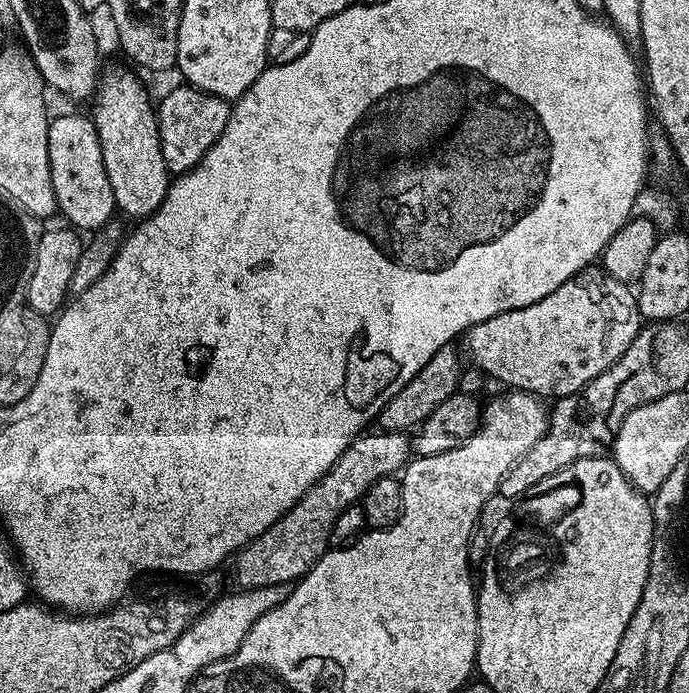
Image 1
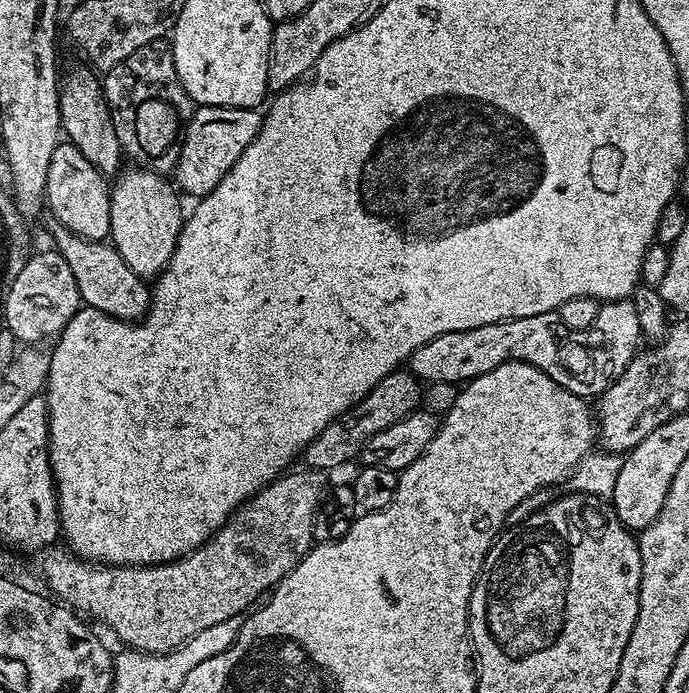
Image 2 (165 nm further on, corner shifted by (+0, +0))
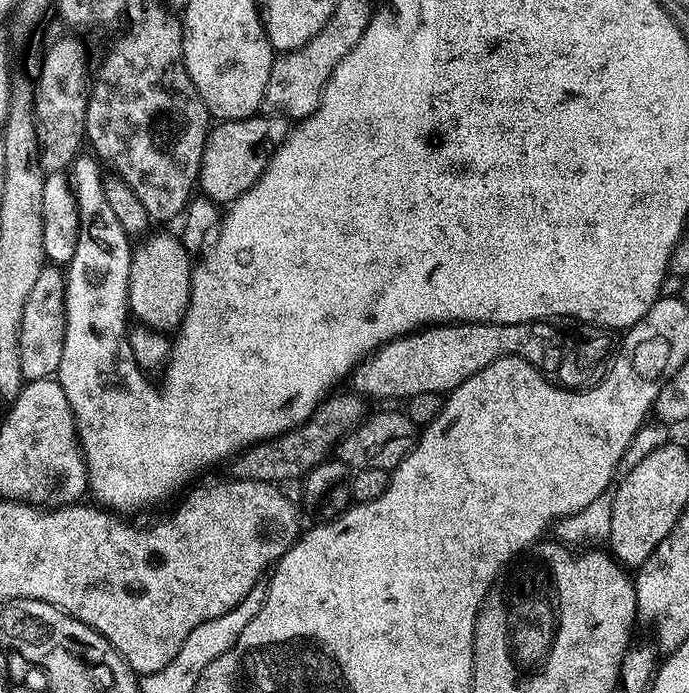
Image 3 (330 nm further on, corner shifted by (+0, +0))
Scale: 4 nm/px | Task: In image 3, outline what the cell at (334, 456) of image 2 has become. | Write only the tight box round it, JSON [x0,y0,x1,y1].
[227,395,365,484]

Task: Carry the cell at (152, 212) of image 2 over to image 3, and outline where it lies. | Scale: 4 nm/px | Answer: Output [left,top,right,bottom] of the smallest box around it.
[128,235,193,334]

